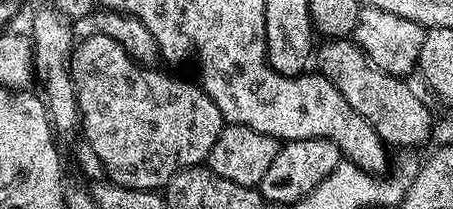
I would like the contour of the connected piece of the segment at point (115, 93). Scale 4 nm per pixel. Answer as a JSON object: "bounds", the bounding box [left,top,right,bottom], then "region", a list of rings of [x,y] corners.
{"bounds":[72,32,225,190],"region":[[[95,32],[89,33],[89,38],[84,38],[75,43],[72,51],[72,83],[76,85],[76,95],[78,96],[78,108],[80,109],[80,126],[84,134],[83,141],[88,142],[90,147],[94,148],[102,164],[104,165],[105,175],[118,186],[134,188],[135,190],[155,190],[167,187],[168,181],[174,177],[179,170],[185,170],[191,166],[201,165],[207,159],[208,153],[214,148],[214,140],[225,128],[225,120],[222,112],[218,112],[218,104],[206,96],[206,92],[195,81],[187,82],[184,78],[175,78],[172,74],[163,74],[160,68],[153,68],[134,61],[118,44],[118,40],[110,40],[110,36],[102,36]]]}

